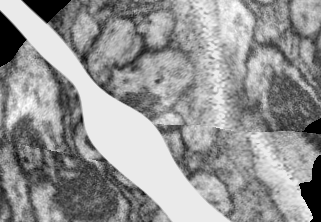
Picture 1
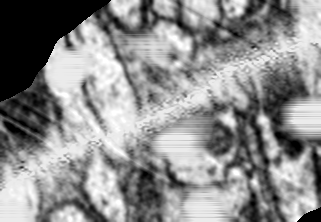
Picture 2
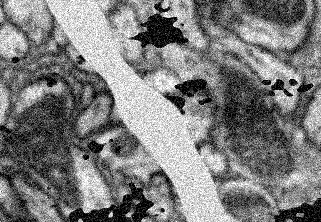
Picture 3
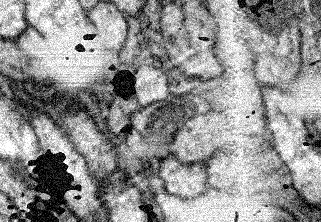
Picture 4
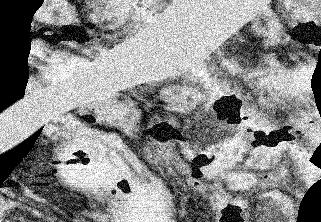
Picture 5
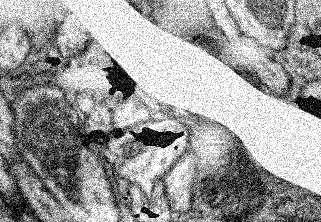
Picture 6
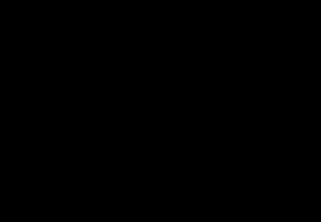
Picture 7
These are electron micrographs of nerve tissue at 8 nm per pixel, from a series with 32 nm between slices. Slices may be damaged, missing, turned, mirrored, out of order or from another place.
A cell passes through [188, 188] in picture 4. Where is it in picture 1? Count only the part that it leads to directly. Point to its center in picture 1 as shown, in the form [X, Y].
[112, 46]

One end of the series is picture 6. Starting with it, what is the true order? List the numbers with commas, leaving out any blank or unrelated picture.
6, 3, 1, 2, 5, 4

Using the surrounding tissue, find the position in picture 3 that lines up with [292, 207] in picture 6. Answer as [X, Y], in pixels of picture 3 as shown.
[313, 186]

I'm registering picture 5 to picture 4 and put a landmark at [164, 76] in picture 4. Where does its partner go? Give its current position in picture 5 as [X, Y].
[163, 107]

